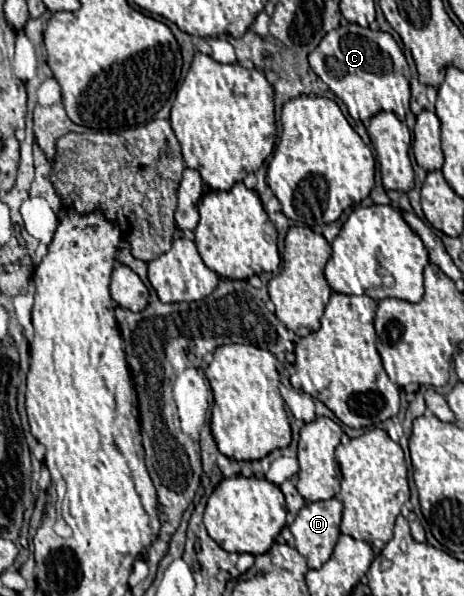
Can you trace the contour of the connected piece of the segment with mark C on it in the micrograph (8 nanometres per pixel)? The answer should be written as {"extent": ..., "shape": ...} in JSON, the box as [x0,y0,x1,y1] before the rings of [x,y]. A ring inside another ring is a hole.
{"extent":[308,23,410,125],"shape":[[[348,23],[326,33],[320,45],[308,55],[312,71],[344,101],[348,113],[368,125],[370,117],[380,111],[392,111],[400,119],[408,111],[410,99],[410,67],[394,37],[384,31],[364,29]]]}

